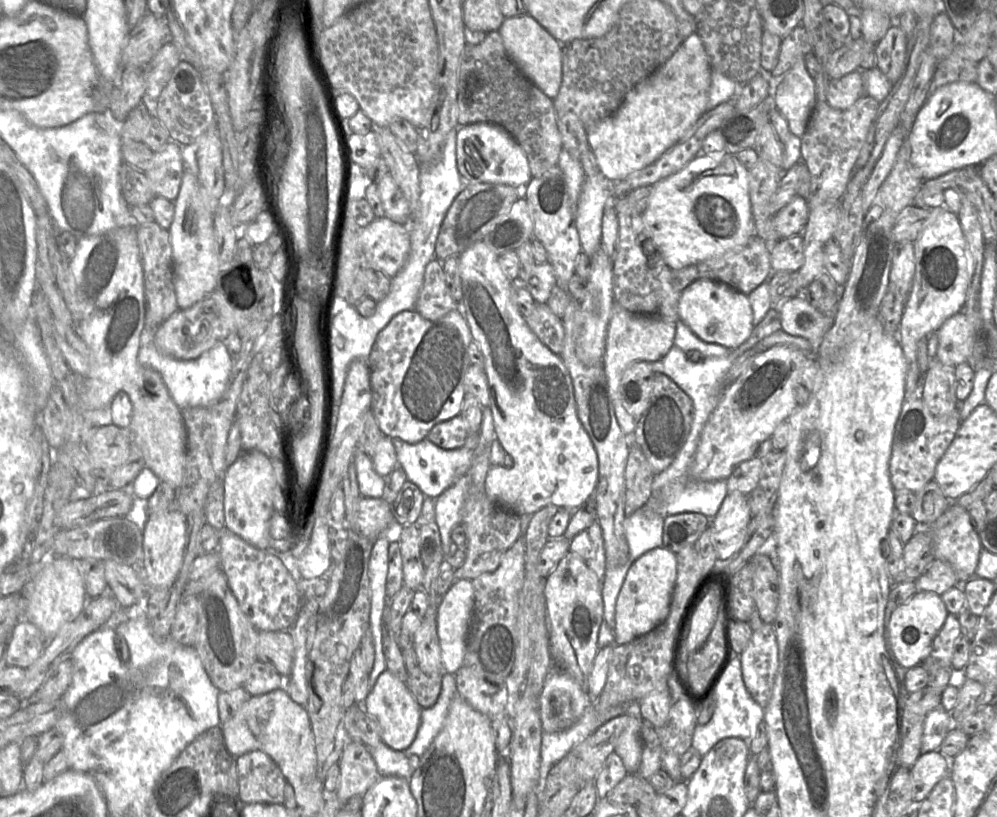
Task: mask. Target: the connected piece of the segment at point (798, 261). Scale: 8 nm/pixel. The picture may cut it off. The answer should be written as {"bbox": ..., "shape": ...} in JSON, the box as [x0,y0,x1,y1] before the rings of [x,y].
{"bbox":[769,234,804,273],"shape":[[[801,234],[780,239],[769,252],[772,273],[797,271],[804,262]]]}

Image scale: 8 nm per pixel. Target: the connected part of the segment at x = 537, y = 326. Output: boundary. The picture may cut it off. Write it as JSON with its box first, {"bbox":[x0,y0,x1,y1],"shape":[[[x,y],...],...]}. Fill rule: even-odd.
{"bbox":[525,303,564,355],"shape":[[[537,303],[532,313],[525,317],[530,330],[554,354],[559,355],[563,348],[564,327],[558,318],[545,303]]]}

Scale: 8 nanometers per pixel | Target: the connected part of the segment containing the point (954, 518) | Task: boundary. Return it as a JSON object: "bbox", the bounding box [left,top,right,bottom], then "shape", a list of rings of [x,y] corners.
{"bbox":[918,502,981,583],"shape":[[[951,502],[949,507],[947,508],[947,510],[938,519],[936,519],[935,521],[933,521],[931,523],[918,523],[918,524],[926,524],[930,530],[930,533],[931,533],[932,538],[933,538],[933,555],[934,555],[934,558],[948,562],[955,570],[956,575],[957,575],[957,577],[961,583],[966,582],[967,580],[969,580],[970,578],[972,578],[976,575],[976,568],[978,565],[980,551],[981,551],[981,539],[980,539],[978,532],[975,530],[975,528],[973,527],[973,525],[971,523],[971,517],[970,517],[970,514],[966,508],[960,506],[956,502]]]}

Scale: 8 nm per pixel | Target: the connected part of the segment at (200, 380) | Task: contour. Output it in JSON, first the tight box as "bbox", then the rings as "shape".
{"bbox":[138,326,233,411],"shape":[[[144,326],[138,359],[140,363],[156,370],[162,376],[176,405],[183,411],[190,407],[208,406],[219,400],[226,390],[233,365],[225,342],[218,341],[198,358],[182,360],[165,355],[156,348],[155,331]]]}

